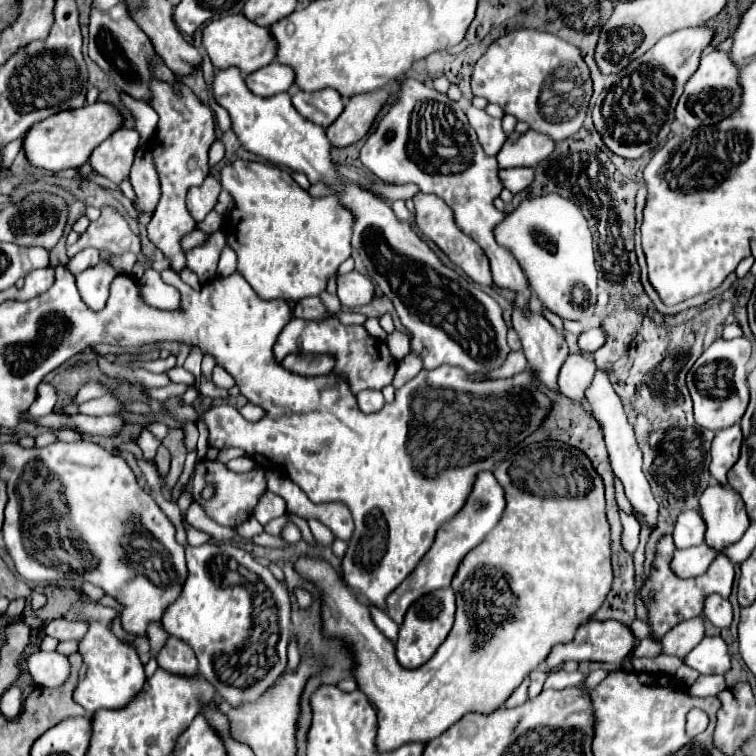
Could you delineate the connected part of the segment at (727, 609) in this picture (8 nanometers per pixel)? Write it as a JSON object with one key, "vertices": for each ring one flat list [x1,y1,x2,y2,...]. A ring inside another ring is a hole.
{"vertices":[[709,594,703,602,703,616,717,628,729,628,733,610,729,600,723,600,719,594]]}

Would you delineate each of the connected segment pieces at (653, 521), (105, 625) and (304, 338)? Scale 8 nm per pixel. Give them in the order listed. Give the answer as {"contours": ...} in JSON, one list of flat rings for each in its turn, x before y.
{"contours":[[[597,370,595,378,591,382,591,388,587,390,585,398,591,402,597,420,603,424,605,430,605,444,607,444,607,452,609,452,609,460,611,460,611,468,615,472,615,476,623,482,625,486,625,496,633,506,633,514,635,520,639,522,639,526,647,526,651,532,657,528,657,510,659,504,653,498,653,492,649,488,649,482,645,478,645,474,641,472,641,464,643,464,643,454,637,446,635,440,635,432,631,428,631,424,627,424,627,416,623,416,623,406,619,404,619,396,615,396,615,390,611,388,609,380,607,380,607,372]],[[85,602,79,610,77,620,85,620,89,624,87,634,79,640,79,654,83,656,83,664,79,670,79,682,73,690,73,700,83,706,89,714,99,708,115,710,123,708,131,702,131,698,141,690,145,682,143,664,135,652,135,648,127,646,121,638,115,636,111,624,119,612,115,608,105,608,99,602]],[[293,318,277,338,277,344,273,346,273,354,275,360,279,362,289,354,333,356,335,366,331,374,345,378,353,394,359,394,361,390,383,390,387,384,393,382,393,376,397,372,397,362,391,358,385,341,369,336,363,326,343,326,337,318,325,322,313,322,313,320,307,322,307,320]]]}

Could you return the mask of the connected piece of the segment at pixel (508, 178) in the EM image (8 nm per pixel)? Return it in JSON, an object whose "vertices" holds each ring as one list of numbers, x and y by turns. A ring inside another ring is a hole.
{"vertices":[[507,168,499,170,499,180,509,192,521,192,533,182,533,168]]}

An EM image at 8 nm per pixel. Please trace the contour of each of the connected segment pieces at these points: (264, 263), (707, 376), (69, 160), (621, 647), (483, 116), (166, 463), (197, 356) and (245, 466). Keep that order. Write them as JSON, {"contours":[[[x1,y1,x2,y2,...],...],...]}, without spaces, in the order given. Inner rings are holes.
{"contours":[[[235,160,221,170,219,180,235,198,233,212,225,216,223,232,227,234,227,244,239,256,237,270,243,272,257,296,261,300,285,298,295,302,307,296,319,296,325,290,327,280,351,256,351,214,339,208,335,196,311,198,307,190,293,182,289,172,271,164]],[[747,338,715,340,693,364,693,368,687,374,687,386,693,398,697,426,717,432,741,420,749,400,749,386,747,386,749,356,751,356,751,342]],[[95,102,81,108,63,110,47,120,37,122,35,128,29,128,29,132,23,136,23,152,25,158,31,162,31,166,49,170,53,174,65,168,79,168,87,162,91,148,95,148,95,144,101,144,111,132,115,132,119,124,121,124,119,110,111,104]],[[589,620,585,624,581,624,575,632,575,638,569,640,567,644,557,644,549,656,545,658,545,664,549,668,553,666,559,666,563,662,569,662,569,660,595,660,595,662,607,662,607,664,619,664,635,646,635,638,631,636,631,630,627,626,623,626,621,622,617,620]],[[475,106,467,108,467,118,469,118,469,124,475,128,487,156,495,156,495,152,499,152,499,148,503,146,503,140,507,138,501,128,501,120,491,118,485,110,479,110]],[[161,445,155,456,155,462,162,475,167,475,170,469,170,453,163,445]],[[191,348,191,352,189,352,189,356,187,356,187,360,185,360,185,368,193,374,193,376,197,376,197,384,195,386,199,386,199,378,201,378,201,350,197,350,197,348]],[[245,456,245,458,229,460,225,466,227,466,229,470,235,470,235,472,247,472,247,470,251,470,251,466,255,466,255,462,253,462,249,456]]]}

